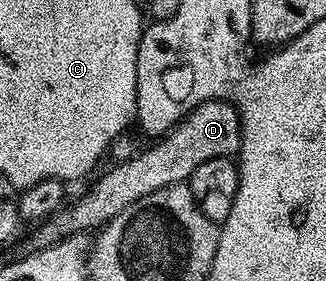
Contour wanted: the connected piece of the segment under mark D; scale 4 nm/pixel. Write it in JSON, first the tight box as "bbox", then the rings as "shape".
{"bbox":[36,99,241,246],"shape":[[[204,99],[196,106],[175,130],[170,129],[164,136],[158,137],[154,146],[111,167],[78,202],[70,201],[52,218],[40,223],[36,227],[36,245],[50,246],[85,230],[96,232],[112,218],[119,216],[123,208],[135,204],[135,200],[151,196],[151,192],[159,192],[159,188],[186,183],[191,172],[204,161],[236,155],[241,149],[241,118],[237,107],[225,99]]]}

